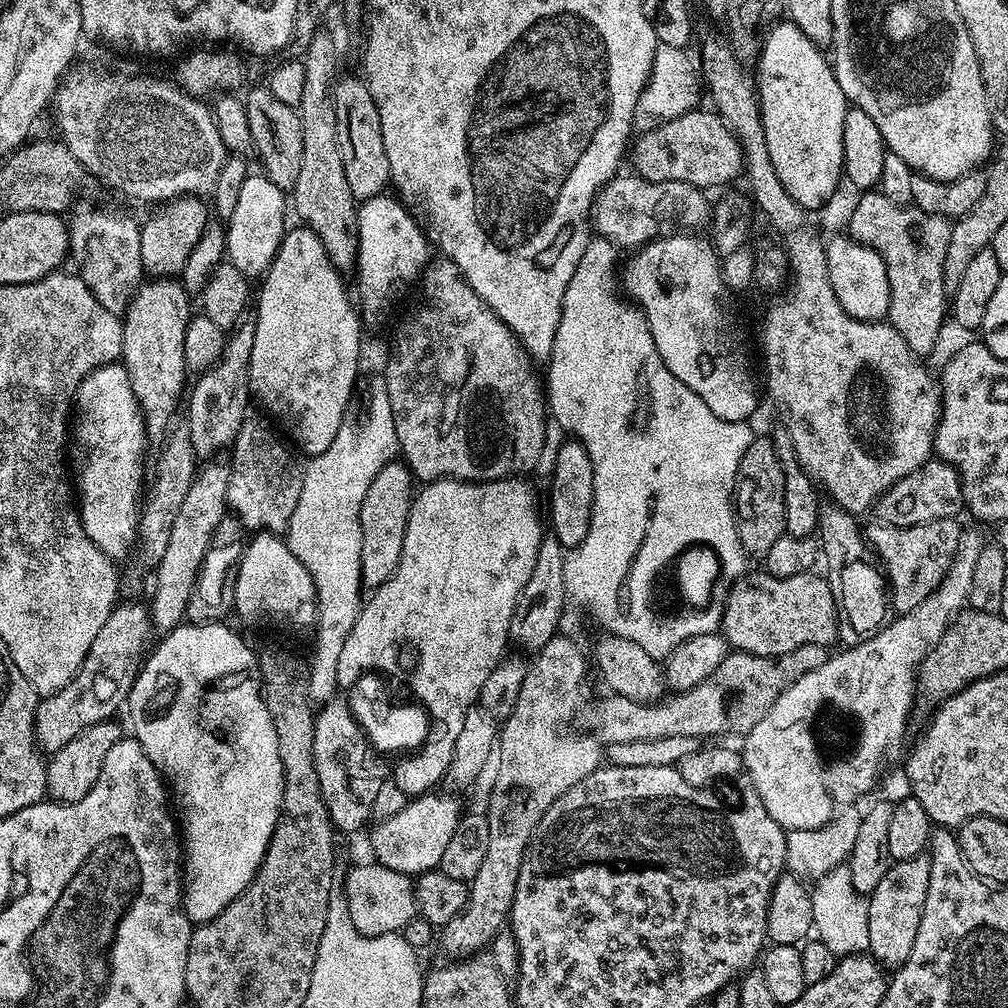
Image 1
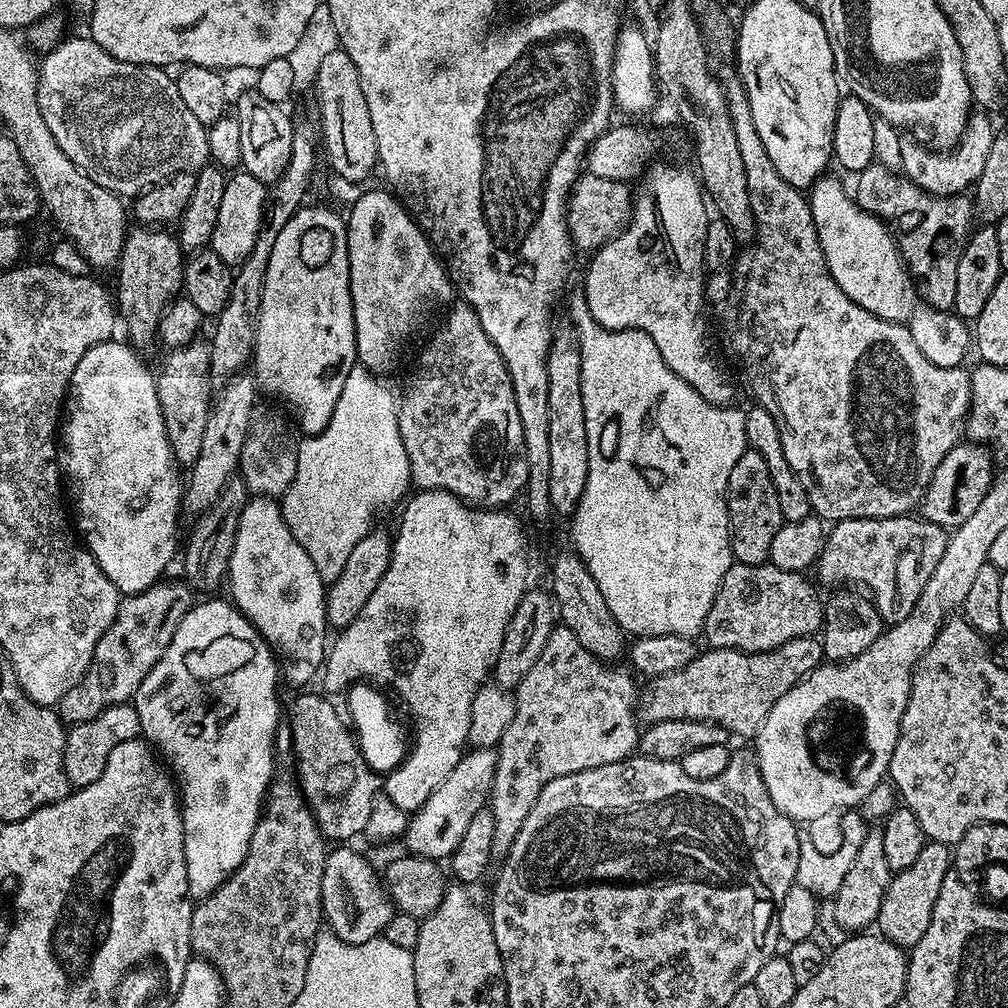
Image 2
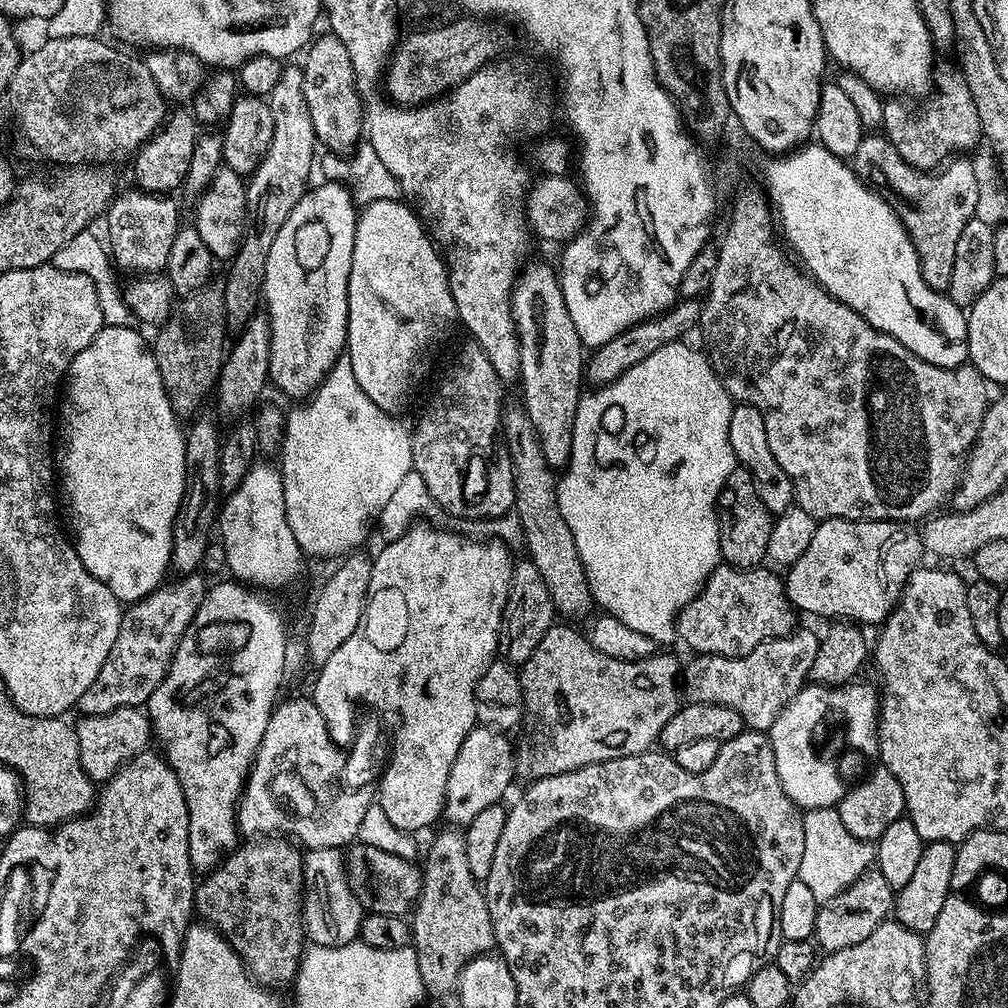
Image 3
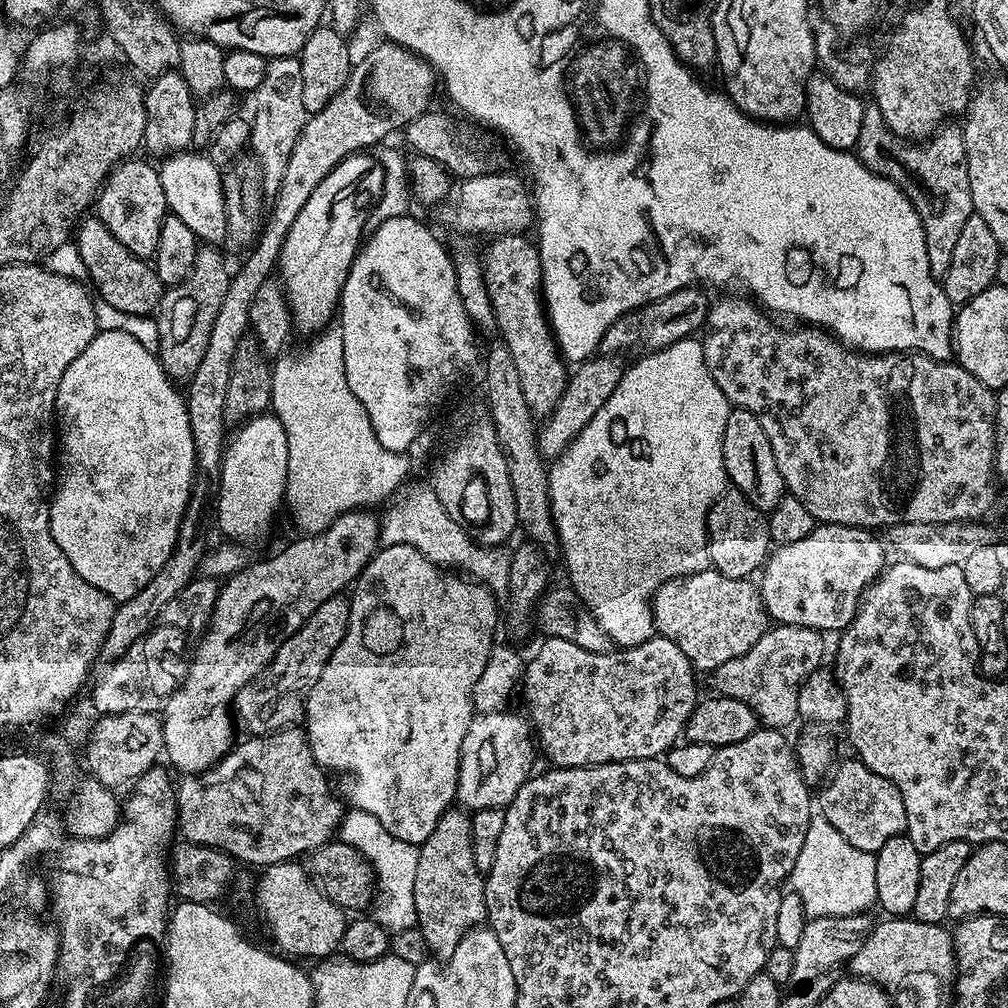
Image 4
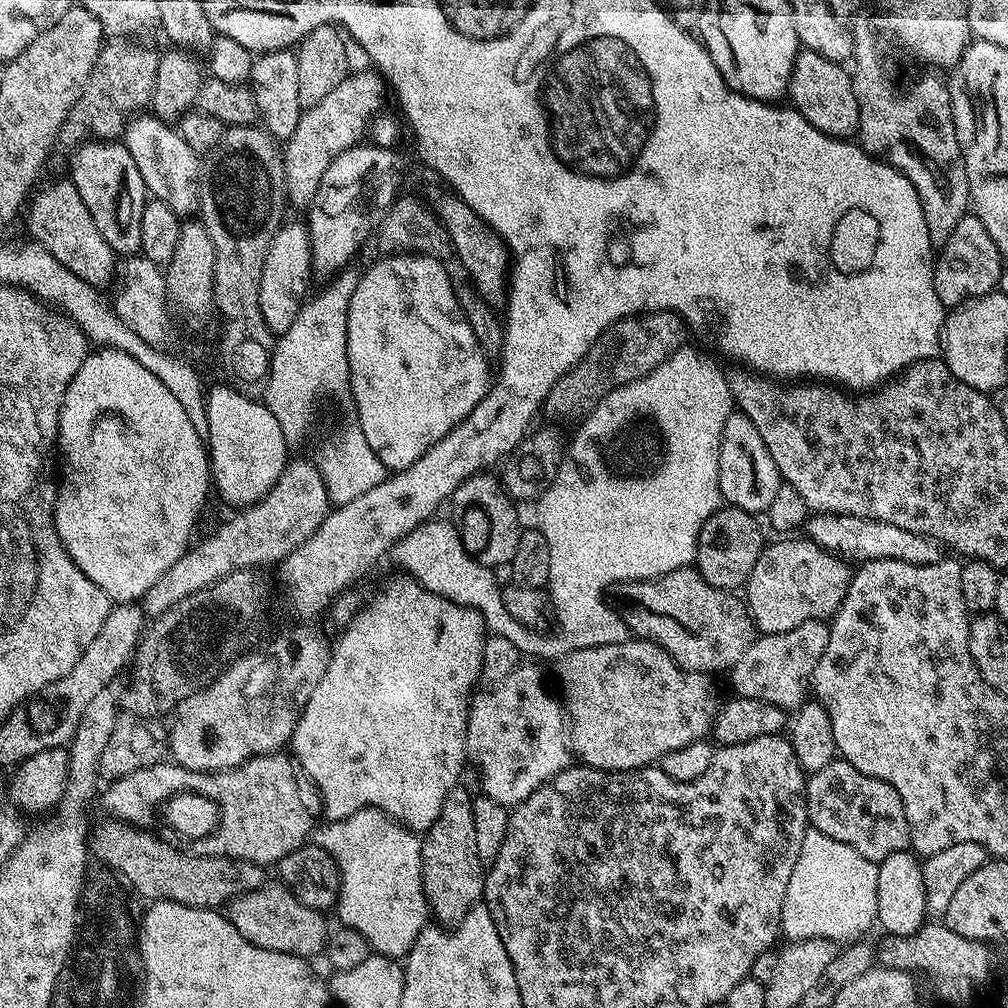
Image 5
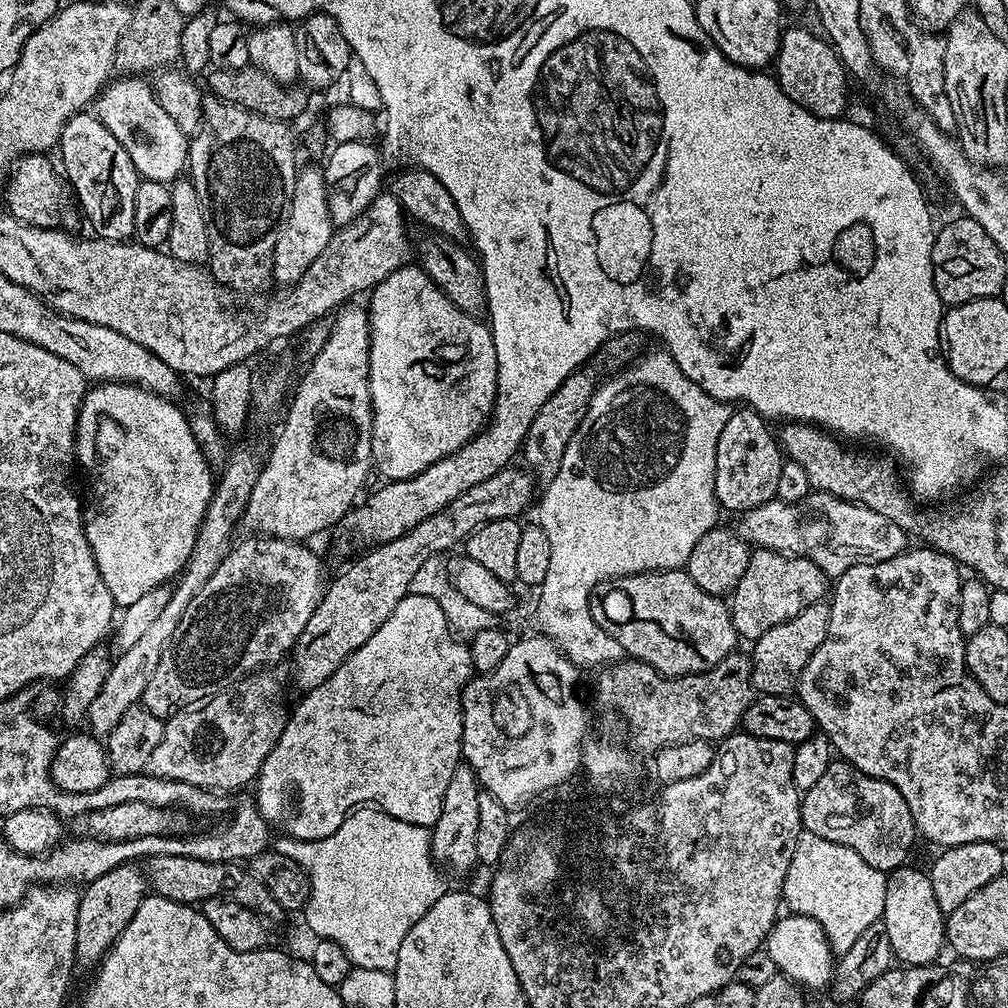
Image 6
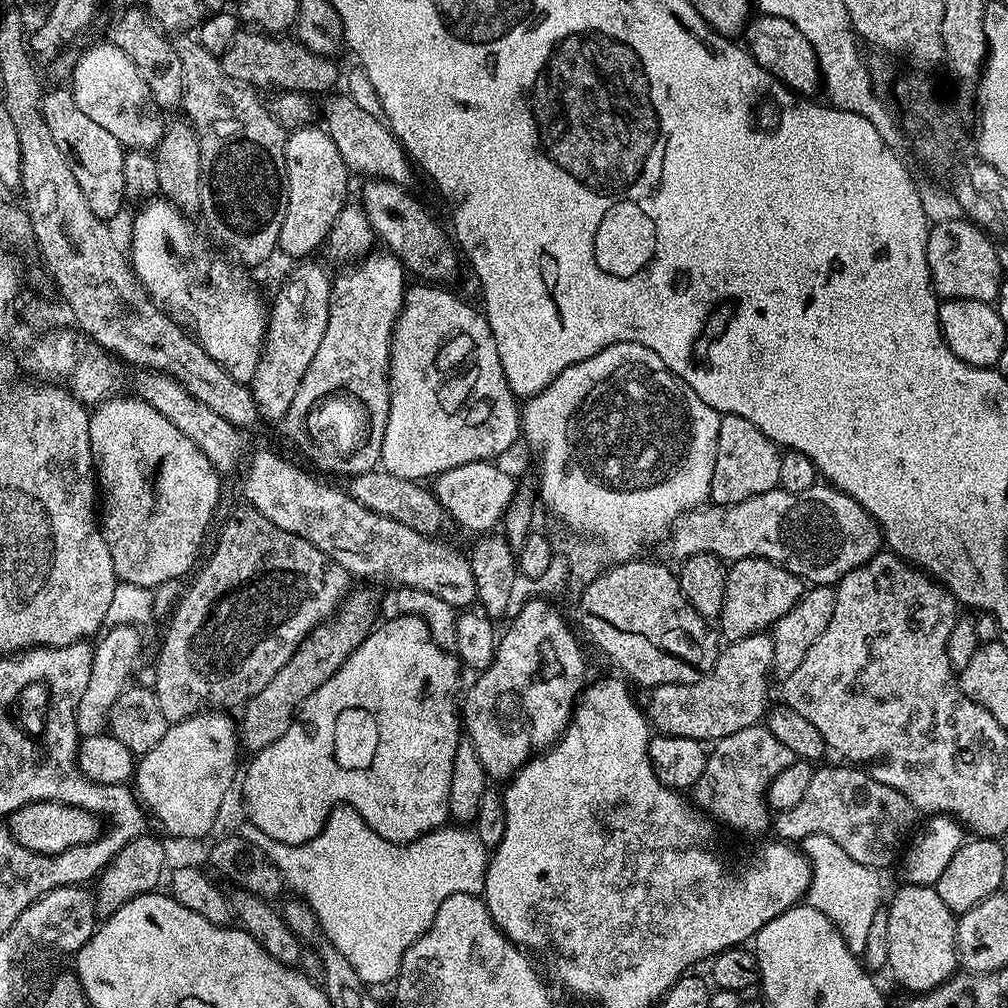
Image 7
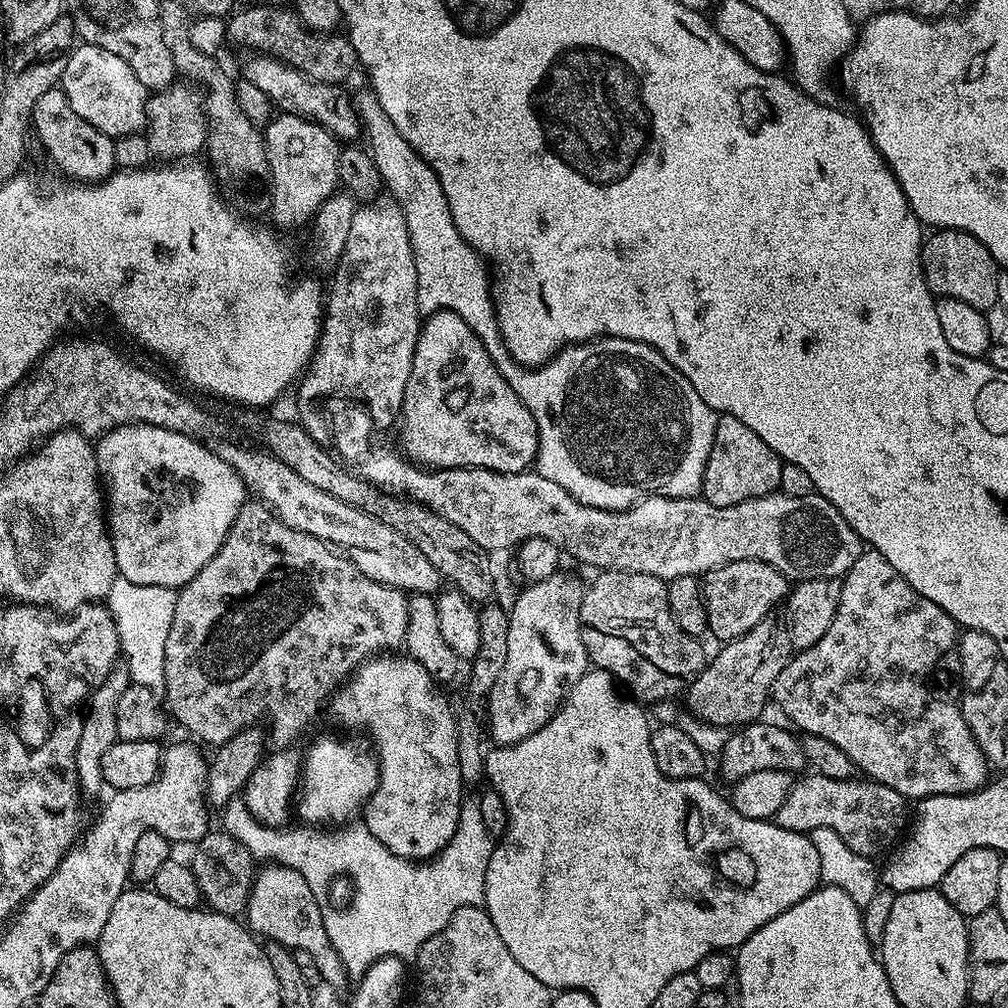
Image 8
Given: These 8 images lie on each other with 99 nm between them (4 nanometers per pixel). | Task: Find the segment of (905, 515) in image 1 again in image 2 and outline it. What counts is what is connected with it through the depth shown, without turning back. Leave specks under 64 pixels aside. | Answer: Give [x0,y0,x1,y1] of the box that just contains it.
[918,442,994,530]

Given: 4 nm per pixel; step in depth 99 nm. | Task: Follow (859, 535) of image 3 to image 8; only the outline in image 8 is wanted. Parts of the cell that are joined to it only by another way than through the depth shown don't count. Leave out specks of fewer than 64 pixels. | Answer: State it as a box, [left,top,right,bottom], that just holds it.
[702,560,790,642]

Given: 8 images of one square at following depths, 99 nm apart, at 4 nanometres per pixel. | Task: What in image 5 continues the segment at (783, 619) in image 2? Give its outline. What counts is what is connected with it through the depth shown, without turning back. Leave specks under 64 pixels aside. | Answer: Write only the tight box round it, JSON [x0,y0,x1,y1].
[615,567,754,674]

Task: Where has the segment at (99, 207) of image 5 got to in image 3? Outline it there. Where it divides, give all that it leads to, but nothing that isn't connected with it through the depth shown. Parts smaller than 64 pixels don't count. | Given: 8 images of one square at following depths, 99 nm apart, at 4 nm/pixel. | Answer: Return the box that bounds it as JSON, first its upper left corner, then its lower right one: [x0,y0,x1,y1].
[106,191,182,274]

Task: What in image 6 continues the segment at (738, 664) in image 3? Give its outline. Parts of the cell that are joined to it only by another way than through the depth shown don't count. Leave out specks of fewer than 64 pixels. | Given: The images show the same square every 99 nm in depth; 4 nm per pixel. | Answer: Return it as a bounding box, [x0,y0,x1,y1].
[750,600,831,696]

